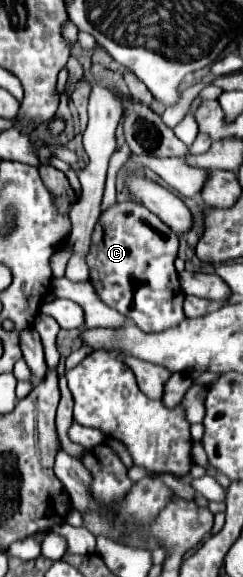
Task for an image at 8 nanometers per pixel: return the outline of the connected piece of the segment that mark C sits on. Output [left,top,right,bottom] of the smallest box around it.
[86,200,186,332]

